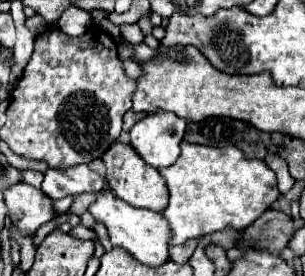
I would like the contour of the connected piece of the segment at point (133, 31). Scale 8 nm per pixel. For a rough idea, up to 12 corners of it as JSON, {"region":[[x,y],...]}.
{"region":[[137,23],[121,25],[122,37],[140,44],[144,35]]}

